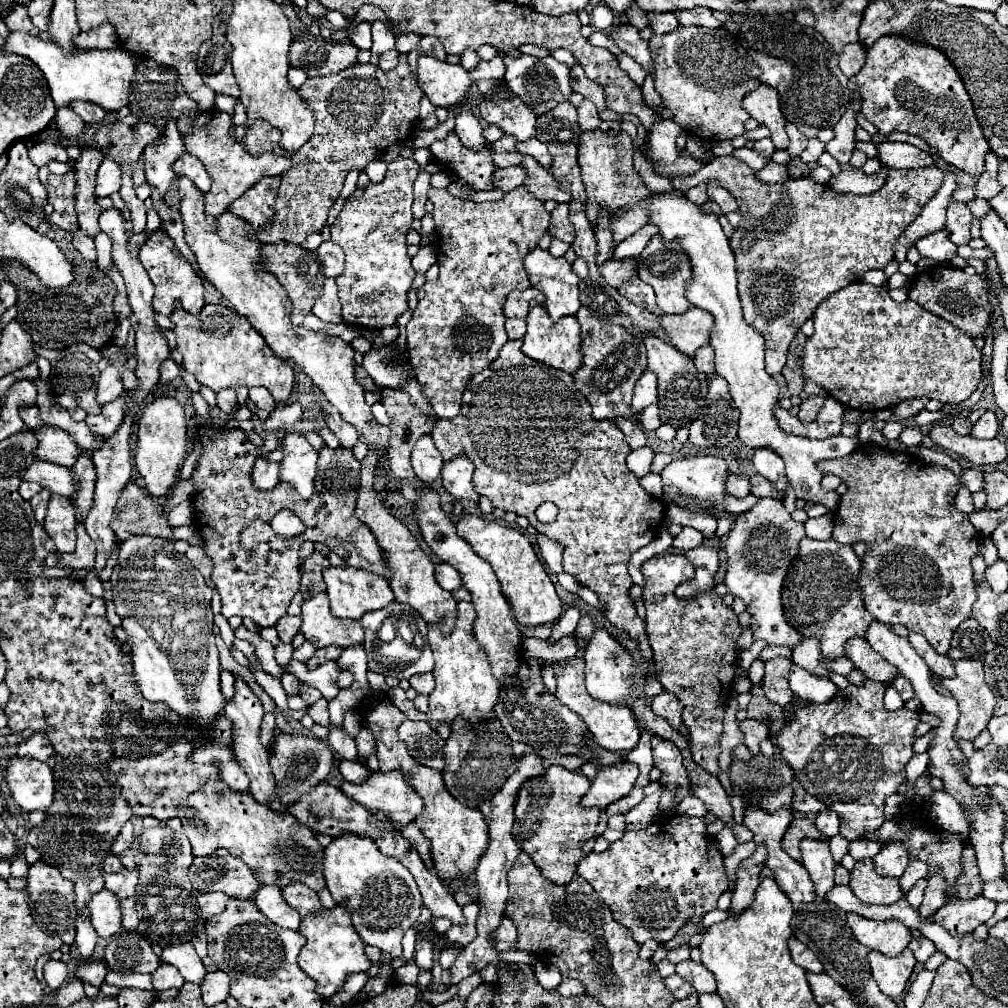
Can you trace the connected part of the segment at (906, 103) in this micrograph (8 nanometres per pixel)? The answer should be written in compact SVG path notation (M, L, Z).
M898 33L880 37L874 45L868 47L866 65L856 75L856 85L862 95L862 113L878 129L880 135L890 135L894 131L918 135L928 141L928 145L950 165L978 177L984 173L984 157L990 151L990 145L978 125L970 95L964 87L964 81L958 69L948 61L946 53L932 45L920 45L920 41L910 41Z

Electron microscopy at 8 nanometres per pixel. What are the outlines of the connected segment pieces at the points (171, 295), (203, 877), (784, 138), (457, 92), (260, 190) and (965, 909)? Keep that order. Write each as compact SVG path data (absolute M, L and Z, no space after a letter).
M162 231L152 233L146 239L146 243L140 247L138 259L144 265L150 281L156 287L154 301L152 301L152 307L154 307L156 313L162 313L162 315L170 317L172 311L174 311L174 301L180 301L182 307L188 313L192 313L192 315L198 315L200 313L200 309L204 307L204 287L202 287L202 279L194 273L192 265L180 255L180 251L176 249L176 245L172 243L172 239L166 233L162 233Z
M216 849L216 853L208 857L196 857L188 875L194 891L198 893L222 891L230 897L250 899L260 887L256 877L252 877L252 871L242 861L236 861L236 857L232 857L226 849Z
M760 85L758 89L746 93L742 99L744 109L750 113L752 119L758 123L766 125L772 131L772 141L776 149L786 149L788 147L788 135L784 131L786 119L780 111L780 101L778 101L778 91L772 89L770 85Z
M436 57L418 59L418 87L436 107L452 107L470 89L470 75L462 65L438 61Z
M281 176L264 177L248 193L238 197L228 205L228 211L236 217L248 221L254 229L262 229L272 215L272 205L281 185Z
M976 897L972 901L948 901L940 911L934 913L934 921L942 925L950 935L964 937L972 933L980 923L986 923L994 915L996 903L986 897Z

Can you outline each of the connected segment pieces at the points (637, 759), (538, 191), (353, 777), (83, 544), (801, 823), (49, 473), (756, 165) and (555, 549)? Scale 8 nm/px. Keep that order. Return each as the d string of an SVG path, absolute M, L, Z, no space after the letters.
M642 731L640 743L632 751L626 753L626 761L636 763L640 767L640 775L636 781L638 787L646 787L650 783L650 769L654 767L652 753L650 753L650 739L652 739L652 735L648 731Z
M524 157L522 163L520 163L524 169L526 169L526 179L524 179L524 185L526 189L538 199L538 201L556 201L556 203L568 203L570 201L570 195L566 191L560 189L560 185L556 185L554 177L548 175L548 171L536 163L532 157Z
M340 761L340 765L338 765L338 769L340 769L340 773L342 773L342 777L346 779L346 781L350 781L350 783L360 783L360 781L366 781L368 779L368 769L364 769L364 765L360 765L360 763L356 763L356 761Z
M83 525L76 526L77 543L74 553L64 553L58 557L48 555L46 565L56 565L56 567L70 567L70 569L94 569L94 542L86 533Z
M800 817L800 819L792 819L786 833L784 833L784 839L782 839L782 849L786 853L790 853L792 859L800 861L800 849L798 849L798 843L800 839L804 837L812 837L812 839L820 839L820 831L814 827L814 821L808 819L808 817Z
M36 459L20 477L22 481L36 481L42 487L48 487L56 495L70 497L76 491L76 481L72 479L72 473L60 465L40 461Z
M744 147L744 149L734 149L734 151L732 151L732 157L744 161L744 163L746 163L750 169L754 169L754 171L758 171L760 167L764 167L764 163L768 163L768 157L756 153L754 149L746 149L746 147Z
M542 533L536 535L536 543L538 543L540 553L542 553L546 565L550 567L550 571L562 573L562 545L556 543L556 541L552 541L550 537L546 537Z

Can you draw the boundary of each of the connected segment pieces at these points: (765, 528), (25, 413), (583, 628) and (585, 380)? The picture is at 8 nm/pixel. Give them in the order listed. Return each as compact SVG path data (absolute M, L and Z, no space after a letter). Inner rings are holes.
M760 499L750 511L736 515L734 525L732 525L732 529L726 537L724 549L726 549L726 555L728 555L728 573L726 573L724 583L726 583L726 587L730 589L732 595L744 599L746 611L752 613L750 629L754 631L754 639L764 639L768 645L786 645L786 647L794 649L794 645L798 645L798 641L802 639L802 635L786 623L784 611L782 611L782 605L780 605L782 581L786 577L788 565L792 563L792 559L798 553L798 541L802 537L804 537L804 523L794 521L780 499Z
M28 405L28 407L22 407L20 409L20 419L24 421L24 425L28 427L28 429L38 429L38 427L42 427L44 423L42 423L42 419L40 419L40 415L38 415L38 407L36 405Z
M580 617L578 621L578 627L576 627L576 637L584 641L584 645L590 643L590 637L594 633L594 625L592 625L592 619L590 617Z
M582 307L578 313L578 323L582 329L582 365L574 373L576 389L584 393L588 403L592 405L592 415L596 419L608 419L614 421L616 417L628 417L636 421L636 413L630 409L632 401L632 389L634 383L640 379L642 371L646 369L646 349L644 343L638 343L626 329L620 329L620 325L610 325L608 321L602 321L594 317L586 307Z

